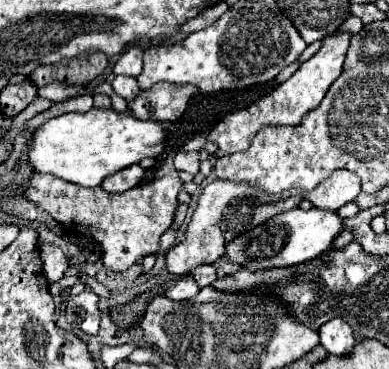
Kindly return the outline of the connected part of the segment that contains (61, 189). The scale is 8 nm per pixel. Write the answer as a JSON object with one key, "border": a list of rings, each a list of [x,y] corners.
{"border":[[[34,171],[28,185],[22,187],[22,195],[56,219],[64,229],[76,231],[96,241],[102,249],[104,267],[108,271],[128,271],[138,257],[156,251],[162,233],[172,225],[180,189],[182,181],[178,179],[178,171],[124,193],[108,193],[102,187],[76,187],[74,183],[68,183],[56,175]]]}

